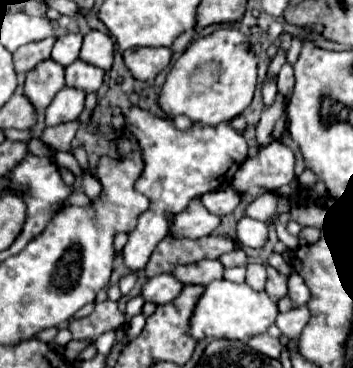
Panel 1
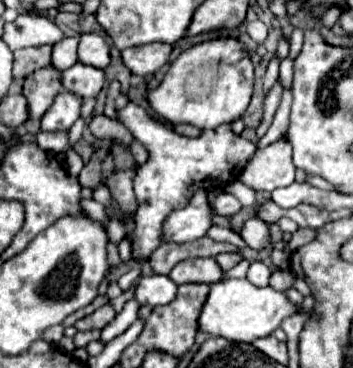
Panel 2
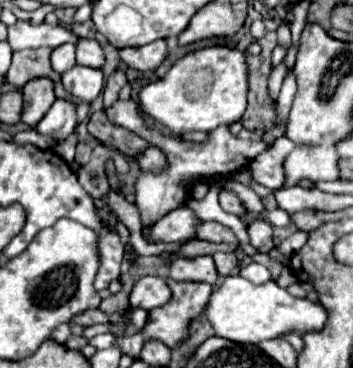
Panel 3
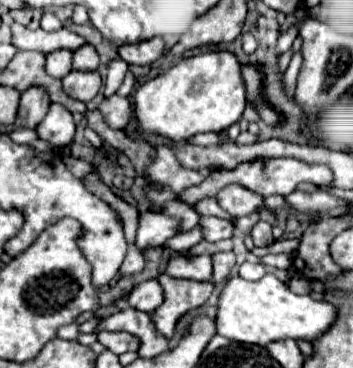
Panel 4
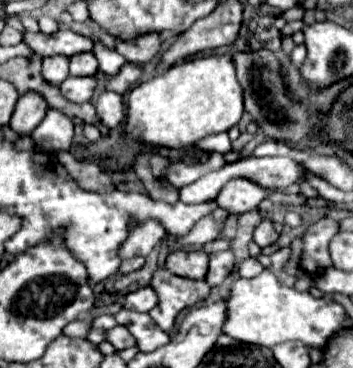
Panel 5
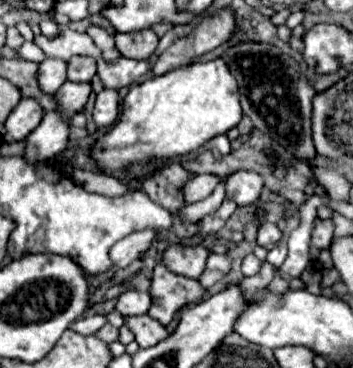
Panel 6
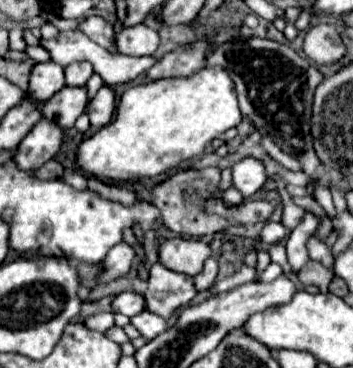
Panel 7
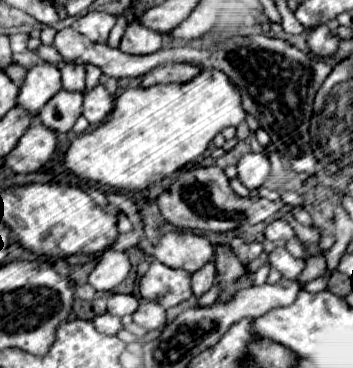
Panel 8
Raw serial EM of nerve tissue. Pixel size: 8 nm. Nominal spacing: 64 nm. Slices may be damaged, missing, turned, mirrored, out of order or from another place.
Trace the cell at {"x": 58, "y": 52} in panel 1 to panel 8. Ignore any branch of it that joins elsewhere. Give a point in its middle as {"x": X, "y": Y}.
{"x": 42, "y": 83}

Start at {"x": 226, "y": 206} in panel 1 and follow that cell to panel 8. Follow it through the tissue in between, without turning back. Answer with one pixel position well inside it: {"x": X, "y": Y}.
{"x": 253, "y": 170}

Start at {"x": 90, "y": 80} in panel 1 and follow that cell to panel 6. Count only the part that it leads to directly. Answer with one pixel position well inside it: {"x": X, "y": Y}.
{"x": 73, "y": 96}

